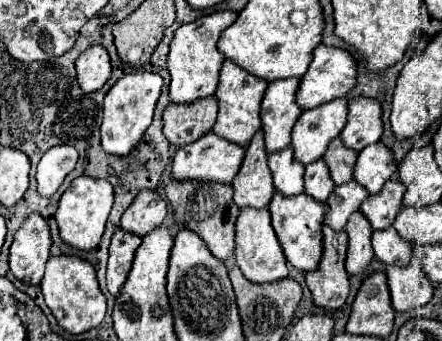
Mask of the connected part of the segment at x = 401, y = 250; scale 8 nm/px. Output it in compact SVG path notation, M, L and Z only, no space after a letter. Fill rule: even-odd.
M389 226L387 230L379 230L379 232L375 230L371 240L373 240L373 252L377 260L385 264L399 264L399 266L407 266L411 262L413 244L401 238L393 230L393 226Z

